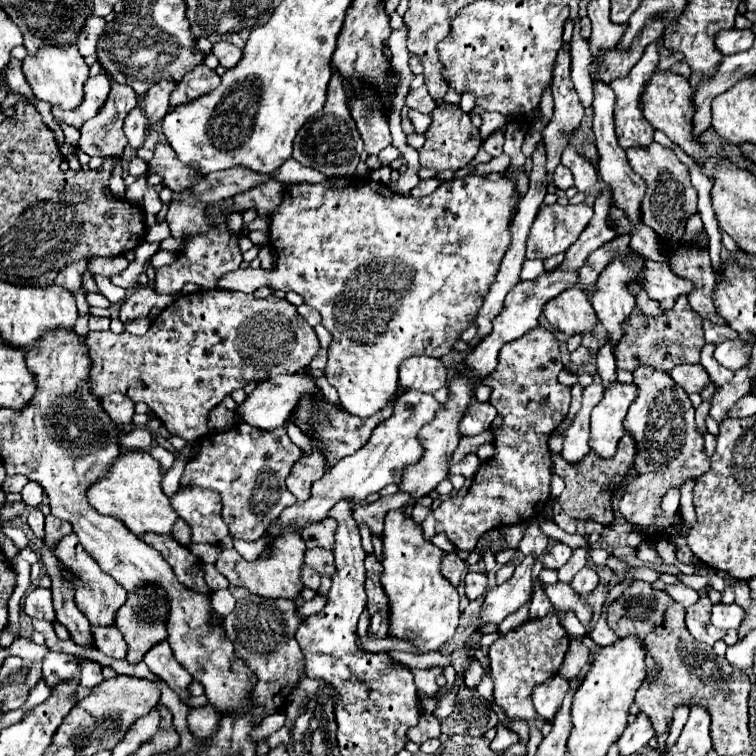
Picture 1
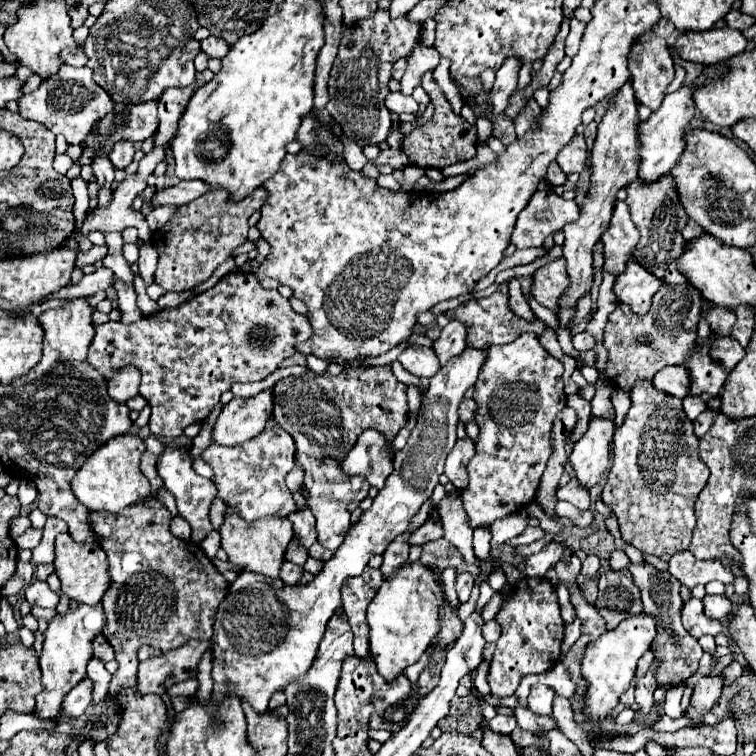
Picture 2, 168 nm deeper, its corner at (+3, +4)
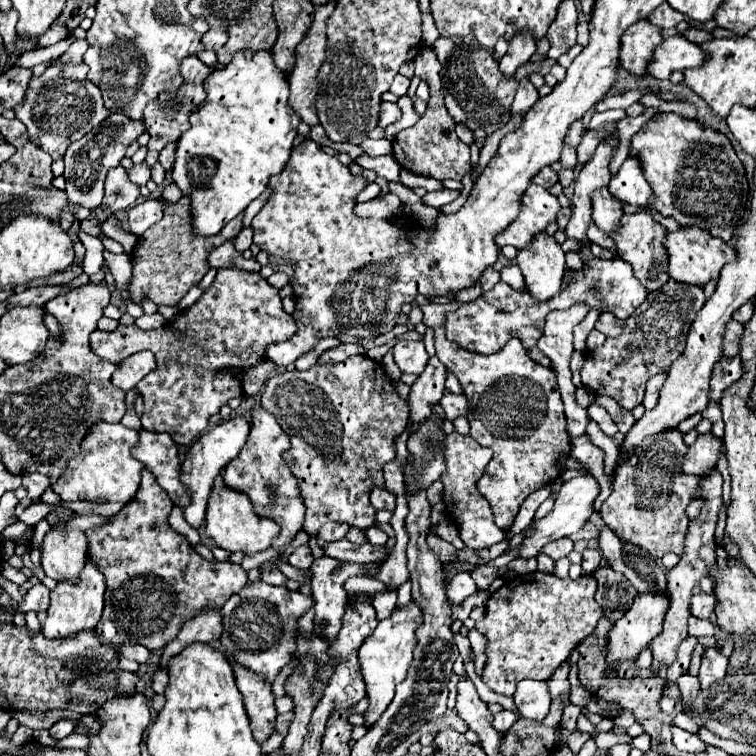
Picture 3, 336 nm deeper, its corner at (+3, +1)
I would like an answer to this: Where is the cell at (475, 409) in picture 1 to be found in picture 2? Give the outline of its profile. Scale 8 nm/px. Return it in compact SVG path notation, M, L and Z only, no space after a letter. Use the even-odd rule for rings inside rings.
M463 400L459 406L459 420L463 424L469 424L475 420L475 414L477 414L477 402L475 400Z

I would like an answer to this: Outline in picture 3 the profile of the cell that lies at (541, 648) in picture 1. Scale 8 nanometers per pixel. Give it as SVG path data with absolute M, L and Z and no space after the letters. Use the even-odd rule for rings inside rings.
M535 571L535 573L529 573L529 575L517 575L517 577L513 577L511 581L507 581L497 593L493 593L493 595L487 599L487 605L485 605L485 617L483 617L481 621L475 623L475 629L477 629L479 633L483 633L485 639L487 639L487 649L485 649L487 661L485 661L485 671L483 671L483 677L481 677L483 683L485 683L491 691L495 691L495 693L499 693L499 695L513 695L517 683L523 681L523 679L547 681L547 679L555 673L555 669L557 669L563 661L569 659L571 651L573 651L573 649L575 649L575 647L577 647L577 645L579 645L589 633L593 633L593 629L597 627L597 621L603 617L603 611L601 611L599 603L595 601L595 589L597 589L597 581L595 581L595 577L591 577L591 575L587 575L587 577L579 577L577 581L573 581L573 579L559 579L557 575L547 575L547 573L539 573L539 571Z

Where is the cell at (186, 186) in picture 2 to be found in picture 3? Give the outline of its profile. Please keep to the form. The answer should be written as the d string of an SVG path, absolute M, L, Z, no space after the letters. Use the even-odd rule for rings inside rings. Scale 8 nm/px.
M145 199L143 203L129 209L127 231L135 237L141 237L153 223L163 217L163 203L159 199Z

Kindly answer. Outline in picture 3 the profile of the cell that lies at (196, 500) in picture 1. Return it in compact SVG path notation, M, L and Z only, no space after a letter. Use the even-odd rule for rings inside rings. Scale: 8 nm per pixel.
M139 431L139 443L133 449L133 455L145 463L145 467L155 475L155 481L167 495L171 497L173 505L189 505L189 495L183 483L179 481L181 461L177 457L177 447L171 435L153 433L153 431Z

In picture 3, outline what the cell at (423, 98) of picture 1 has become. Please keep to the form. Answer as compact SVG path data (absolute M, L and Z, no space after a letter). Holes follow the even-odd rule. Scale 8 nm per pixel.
M381 103L381 111L379 111L379 127L387 127L391 123L395 123L401 117L401 111L397 107L397 103Z

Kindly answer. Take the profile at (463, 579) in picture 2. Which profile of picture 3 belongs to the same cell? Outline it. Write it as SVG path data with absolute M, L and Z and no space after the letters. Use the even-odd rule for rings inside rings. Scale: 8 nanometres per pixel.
M457 573L447 585L447 595L455 605L463 603L463 599L467 599L473 593L477 593L477 585L469 573Z

